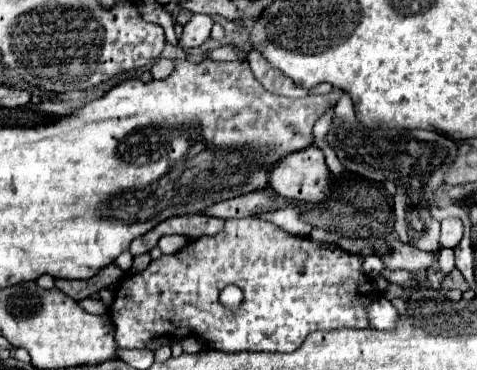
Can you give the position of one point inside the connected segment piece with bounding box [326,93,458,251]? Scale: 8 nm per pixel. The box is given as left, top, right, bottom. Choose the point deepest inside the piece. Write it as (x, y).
(417, 161)

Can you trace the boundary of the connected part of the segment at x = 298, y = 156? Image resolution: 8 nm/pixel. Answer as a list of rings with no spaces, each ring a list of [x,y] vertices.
[[[310,145],[306,149],[294,151],[284,155],[280,161],[276,161],[270,169],[268,169],[268,185],[282,197],[286,199],[298,199],[298,201],[324,201],[326,199],[326,189],[330,189],[330,175],[328,175],[328,167],[324,163],[324,153]]]

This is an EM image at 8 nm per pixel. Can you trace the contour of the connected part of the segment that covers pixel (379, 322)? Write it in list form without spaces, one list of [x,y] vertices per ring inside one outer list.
[[[376,297],[372,303],[366,305],[366,317],[370,327],[374,329],[392,329],[396,327],[398,311],[392,307],[392,303],[386,297]]]

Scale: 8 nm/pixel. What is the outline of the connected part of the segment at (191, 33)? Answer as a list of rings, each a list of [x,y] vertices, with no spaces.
[[[194,13],[192,19],[184,25],[182,39],[178,41],[180,47],[198,47],[210,37],[210,29],[214,25],[214,19],[204,13]]]

